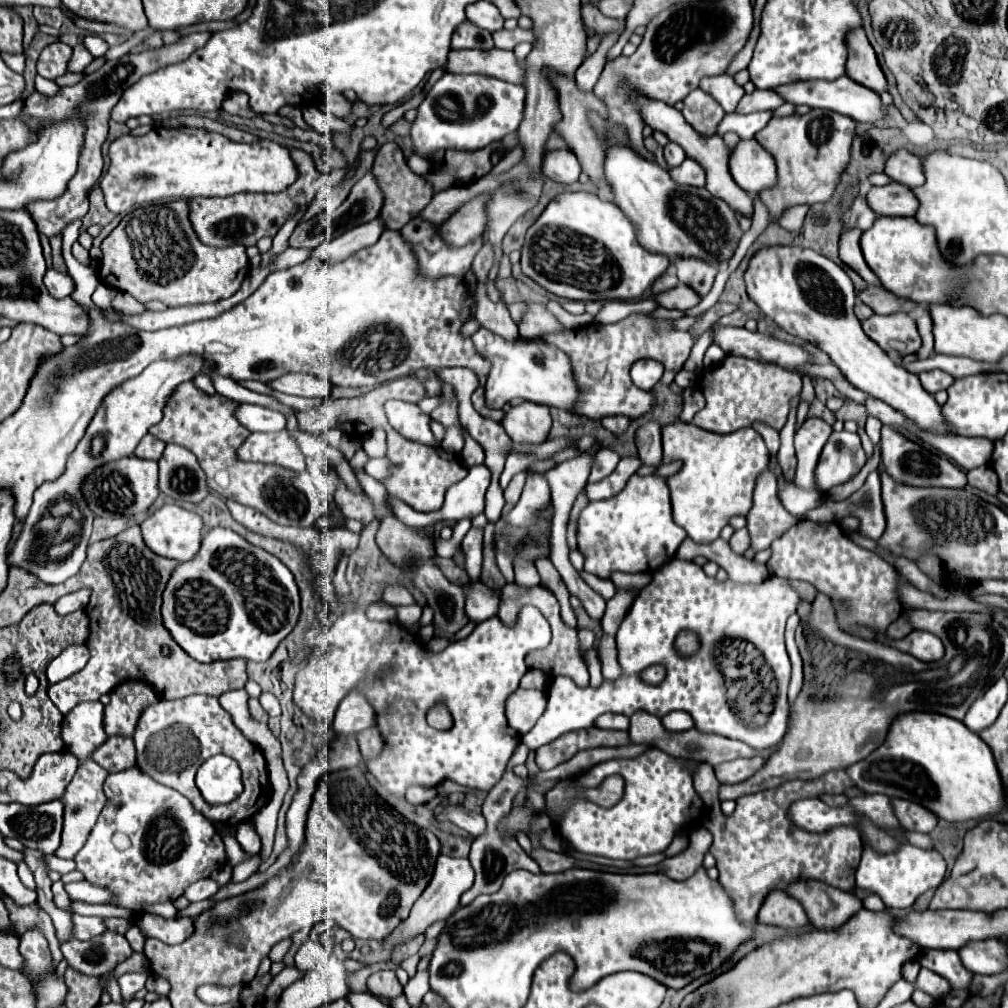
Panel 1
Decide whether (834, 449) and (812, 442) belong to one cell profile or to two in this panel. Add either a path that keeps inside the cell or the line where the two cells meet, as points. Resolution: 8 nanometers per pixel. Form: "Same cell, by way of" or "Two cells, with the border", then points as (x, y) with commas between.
Two cells, with the border (819, 492), (816, 467), (818, 466), (824, 445), (826, 445), (833, 432)

